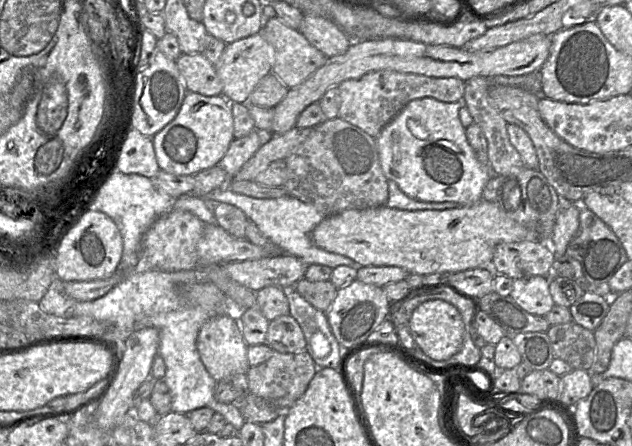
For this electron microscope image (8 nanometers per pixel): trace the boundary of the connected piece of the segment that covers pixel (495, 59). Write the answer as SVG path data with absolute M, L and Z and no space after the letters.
M535 34L492 51L478 52L396 38L352 41L346 52L327 58L324 65L304 82L288 89L286 96L274 108L269 135L281 135L295 127L296 120L302 111L310 104L319 102L329 88L338 87L343 81L358 79L372 71L392 70L435 78L455 77L464 82L475 76L519 76L540 70L548 58L550 46L551 36L544 34Z

